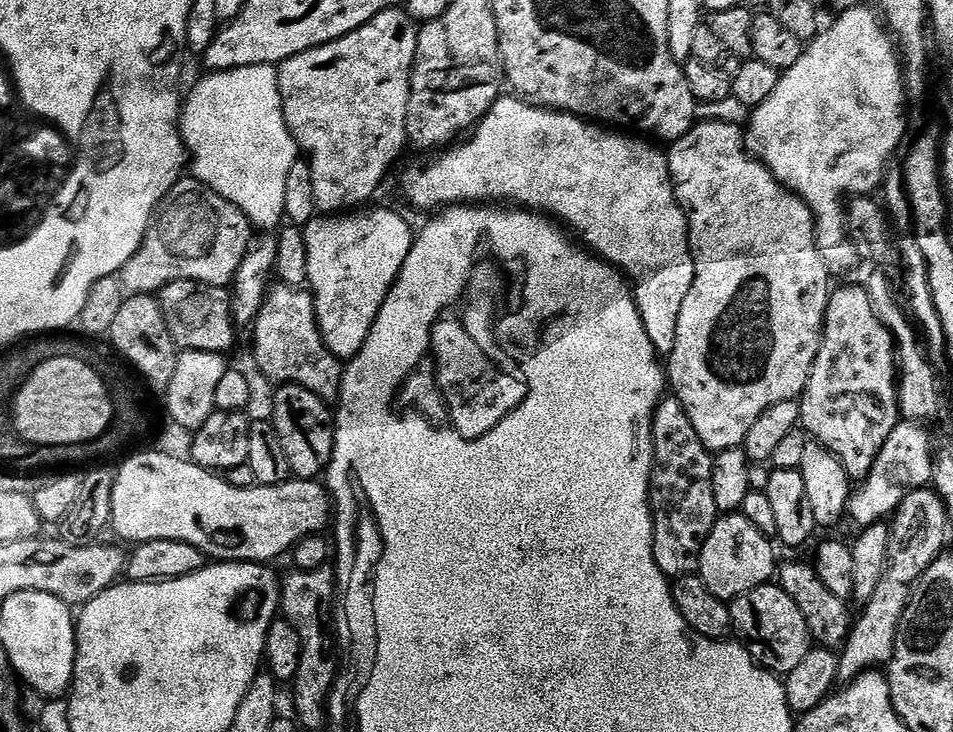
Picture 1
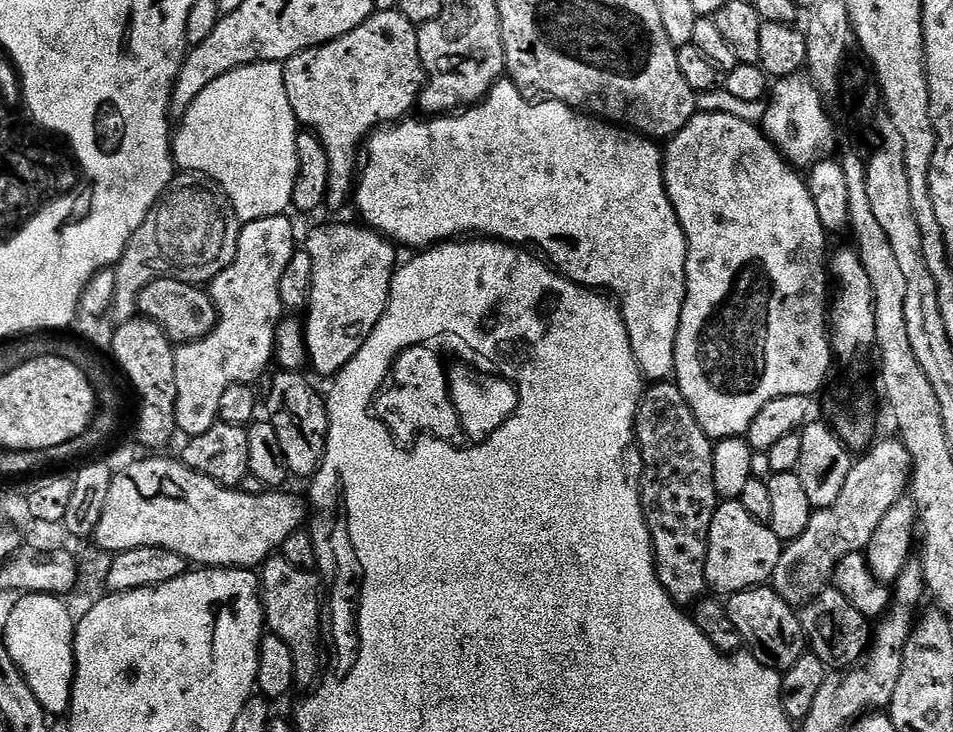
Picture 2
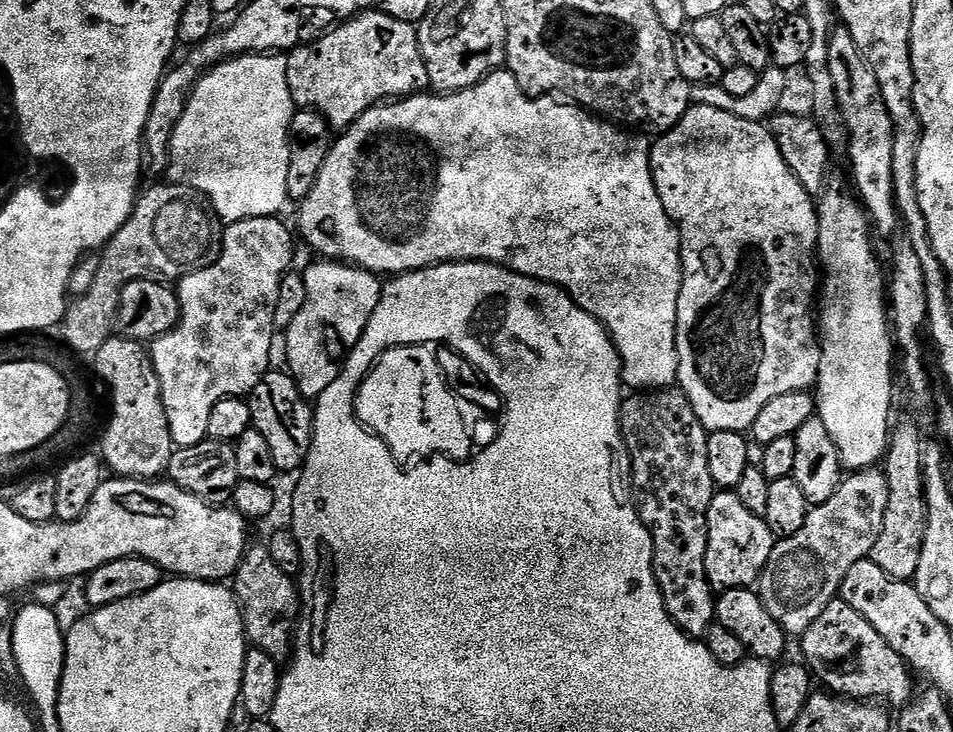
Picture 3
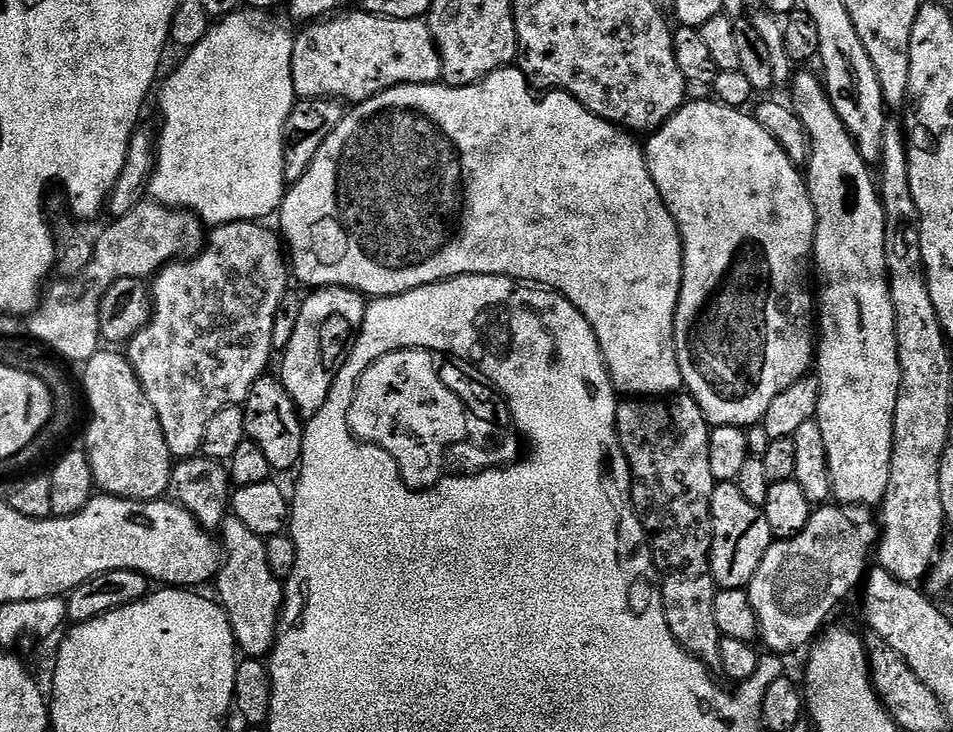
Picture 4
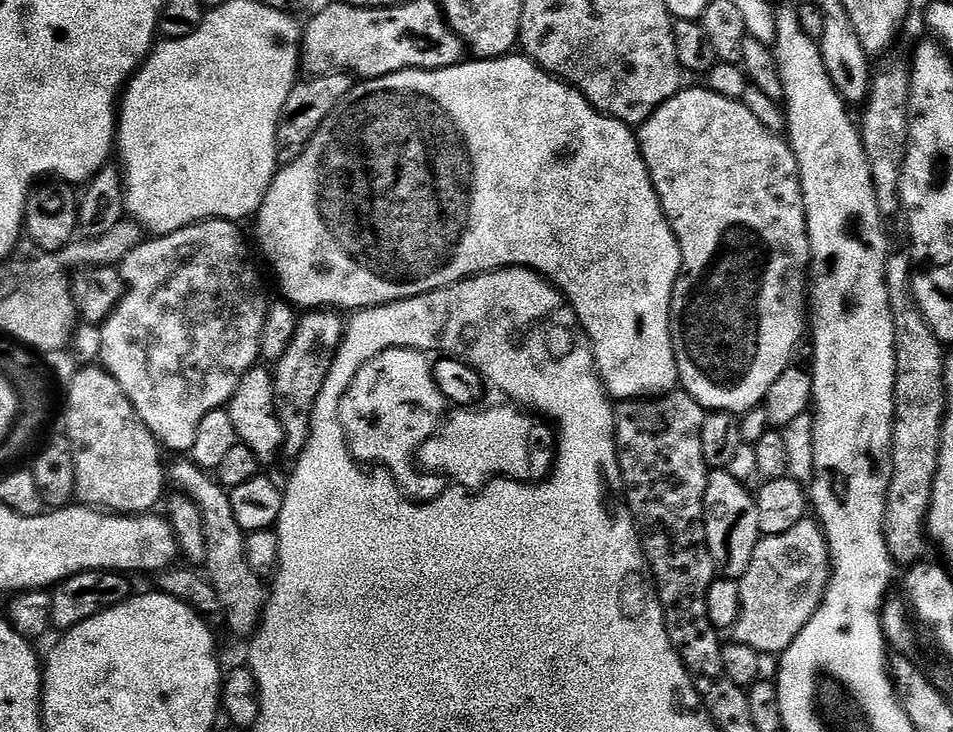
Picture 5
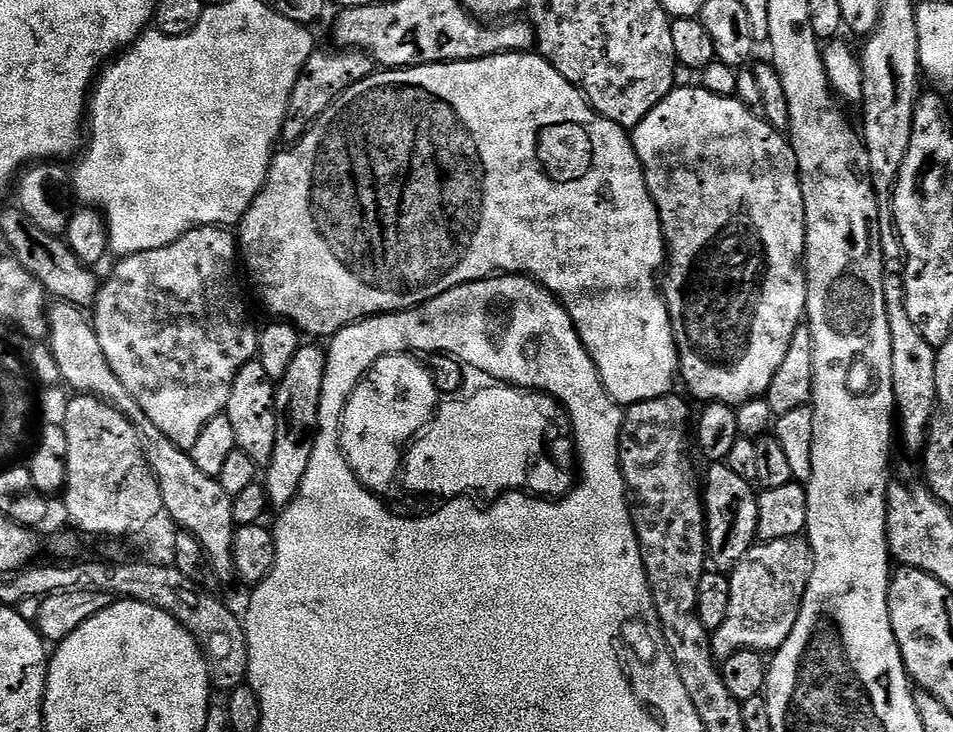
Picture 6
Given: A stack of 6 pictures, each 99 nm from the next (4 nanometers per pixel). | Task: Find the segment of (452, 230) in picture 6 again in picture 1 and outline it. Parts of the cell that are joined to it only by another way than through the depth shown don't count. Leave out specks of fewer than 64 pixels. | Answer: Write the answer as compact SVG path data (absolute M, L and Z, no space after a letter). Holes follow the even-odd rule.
M504 94L471 129L467 139L441 151L433 164L405 170L404 196L414 207L431 210L477 202L511 202L521 209L547 214L565 229L576 231L579 243L587 251L619 268L630 281L650 342L654 342L657 353L667 354L674 350L678 314L682 314L682 302L686 302L686 294L694 286L696 271L692 245L688 243L688 217L676 203L668 157L655 147L659 148L647 139L617 134L579 116L535 108L527 100Z

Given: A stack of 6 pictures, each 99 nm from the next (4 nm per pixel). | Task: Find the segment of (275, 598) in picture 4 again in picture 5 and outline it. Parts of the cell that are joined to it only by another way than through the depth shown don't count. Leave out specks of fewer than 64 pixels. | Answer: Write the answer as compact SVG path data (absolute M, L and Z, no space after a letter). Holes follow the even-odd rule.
M180 458L170 468L170 484L185 496L191 496L193 502L202 510L206 526L206 546L208 547L207 575L212 581L214 590L220 599L220 612L228 623L228 628L236 636L251 638L255 636L260 621L264 618L266 603L266 584L261 576L254 574L250 562L246 558L248 545L246 533L239 528L234 518L229 489L221 486L219 479L212 480L205 469L192 463L191 459Z

